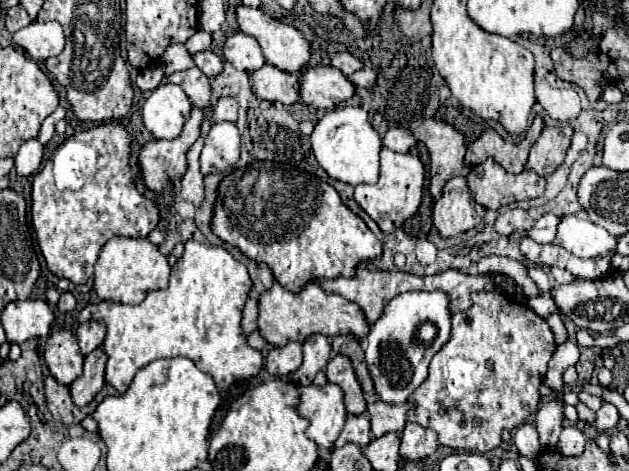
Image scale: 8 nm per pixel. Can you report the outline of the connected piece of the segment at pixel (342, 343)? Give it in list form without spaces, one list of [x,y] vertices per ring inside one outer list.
[[[340,335],[340,337],[334,337],[332,339],[332,351],[334,353],[342,353],[346,355],[350,361],[352,361],[352,367],[356,371],[356,377],[360,381],[360,387],[362,387],[362,393],[364,393],[364,399],[366,403],[372,403],[376,401],[376,393],[374,393],[374,385],[372,385],[372,379],[368,375],[368,369],[366,369],[366,363],[364,363],[364,351],[360,347],[360,341],[354,339],[354,337],[346,337],[346,335]]]

